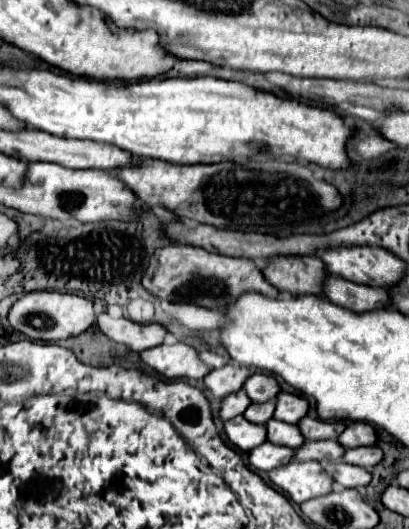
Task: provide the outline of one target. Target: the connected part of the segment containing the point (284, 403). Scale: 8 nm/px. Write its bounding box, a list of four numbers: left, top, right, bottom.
[274,392,308,424]

